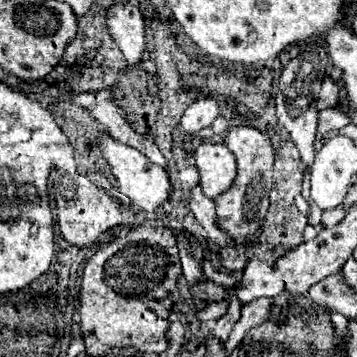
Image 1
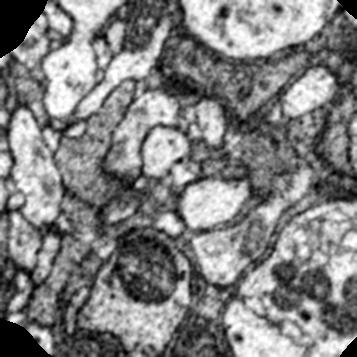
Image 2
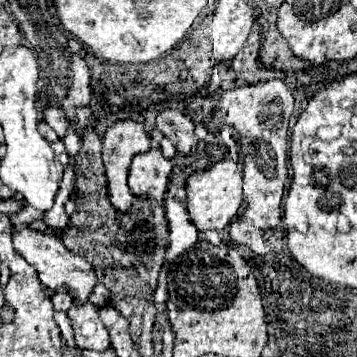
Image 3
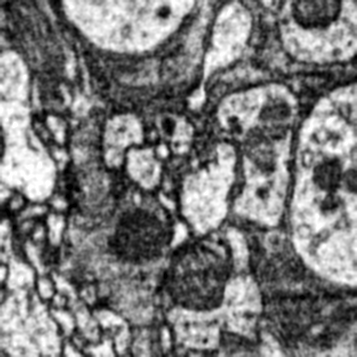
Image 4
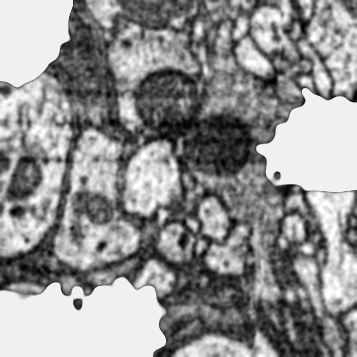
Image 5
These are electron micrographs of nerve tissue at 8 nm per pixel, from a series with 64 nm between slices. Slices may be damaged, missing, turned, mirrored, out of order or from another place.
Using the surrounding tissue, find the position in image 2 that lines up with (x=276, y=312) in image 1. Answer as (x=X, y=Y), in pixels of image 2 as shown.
(x=9, y=229)

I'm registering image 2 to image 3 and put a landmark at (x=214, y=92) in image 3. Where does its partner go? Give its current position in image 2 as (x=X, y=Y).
(x=262, y=115)

